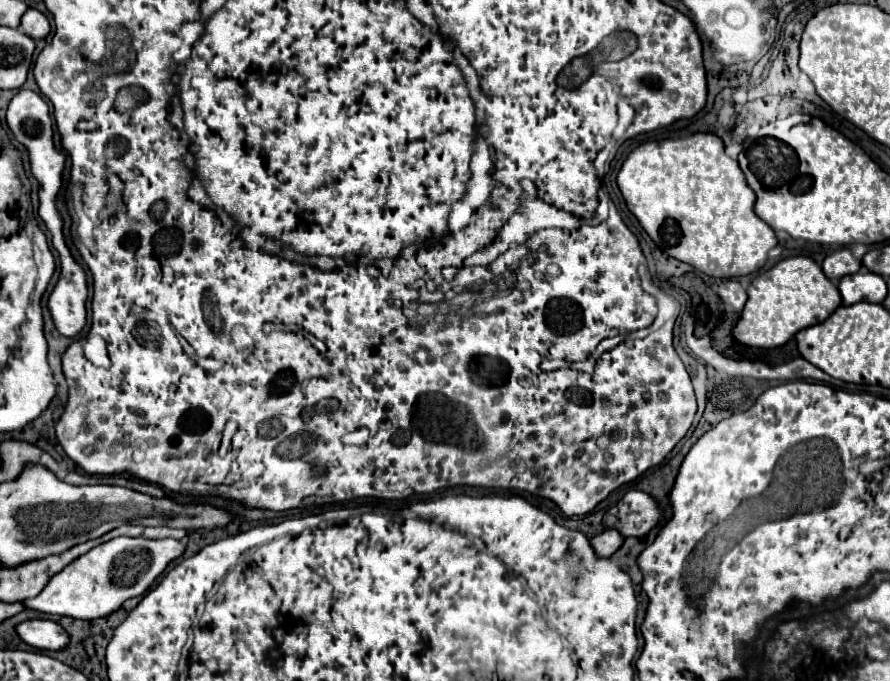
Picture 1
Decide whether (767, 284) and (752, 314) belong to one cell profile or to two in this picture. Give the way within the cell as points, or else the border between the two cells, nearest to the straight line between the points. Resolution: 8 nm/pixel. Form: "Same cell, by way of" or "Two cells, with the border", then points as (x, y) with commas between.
Same cell, by way of (765, 304)

